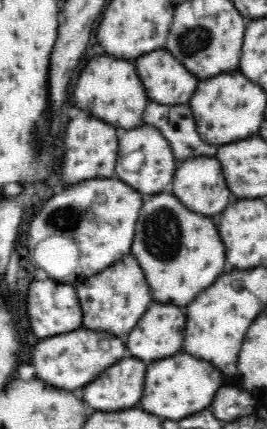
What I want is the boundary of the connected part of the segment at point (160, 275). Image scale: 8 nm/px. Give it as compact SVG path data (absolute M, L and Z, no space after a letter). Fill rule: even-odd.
M175 192L146 196L139 214L139 220L137 220L136 230L131 252L141 262L155 300L171 302L177 306L187 306L207 286L211 286L219 274L223 274L227 250L225 250L223 239L219 236L220 229L217 228L217 224L213 222L211 216L193 212L187 205L183 204Z

